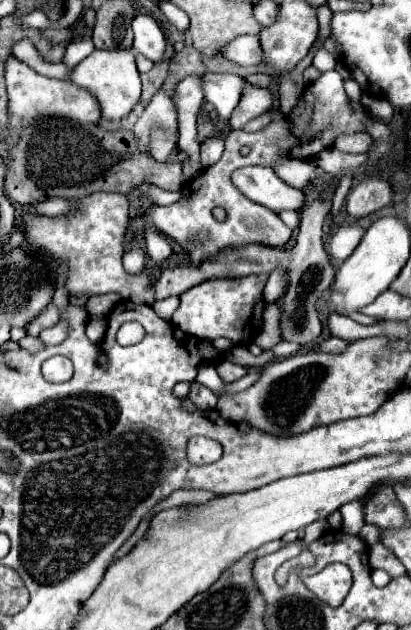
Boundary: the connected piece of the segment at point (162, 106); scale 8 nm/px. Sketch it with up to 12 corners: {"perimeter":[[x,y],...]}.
{"perimeter":[[158,91],[134,125],[140,149],[148,153],[148,129],[176,133],[176,107]]}

